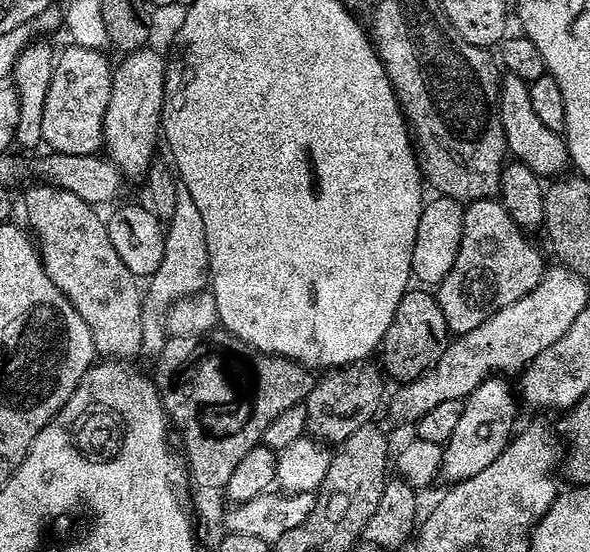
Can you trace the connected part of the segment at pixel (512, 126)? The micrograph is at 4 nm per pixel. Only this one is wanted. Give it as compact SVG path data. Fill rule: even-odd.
M505 73L501 78L501 93L497 97L497 109L501 112L506 150L516 160L531 167L531 171L535 171L542 179L560 178L570 168L569 148L565 146L564 136L551 131L551 127L541 122L531 107L528 81Z

